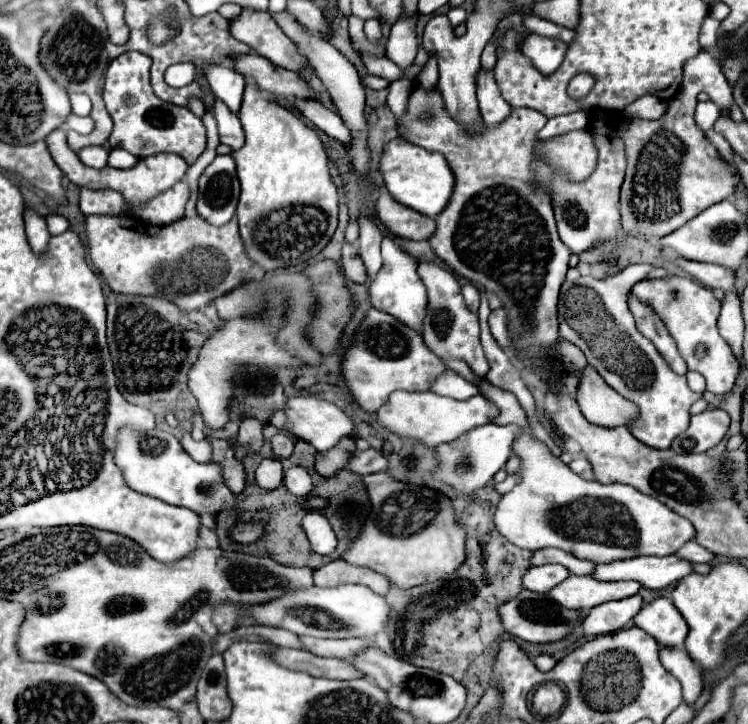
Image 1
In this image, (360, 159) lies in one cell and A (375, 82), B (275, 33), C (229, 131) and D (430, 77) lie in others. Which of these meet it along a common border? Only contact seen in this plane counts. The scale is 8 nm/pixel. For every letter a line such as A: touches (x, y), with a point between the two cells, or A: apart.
A: touches (362, 83)
B: touches (290, 38)
C: apart
D: apart

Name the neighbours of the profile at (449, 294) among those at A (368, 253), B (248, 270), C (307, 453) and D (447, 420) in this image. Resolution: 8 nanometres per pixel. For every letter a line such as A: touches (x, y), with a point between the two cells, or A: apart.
A: apart
B: apart
C: apart
D: apart

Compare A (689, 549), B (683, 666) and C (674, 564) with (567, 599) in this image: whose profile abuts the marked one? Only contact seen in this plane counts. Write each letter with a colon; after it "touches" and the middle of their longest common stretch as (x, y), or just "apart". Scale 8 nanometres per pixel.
A: apart
B: apart
C: touches (617, 580)

